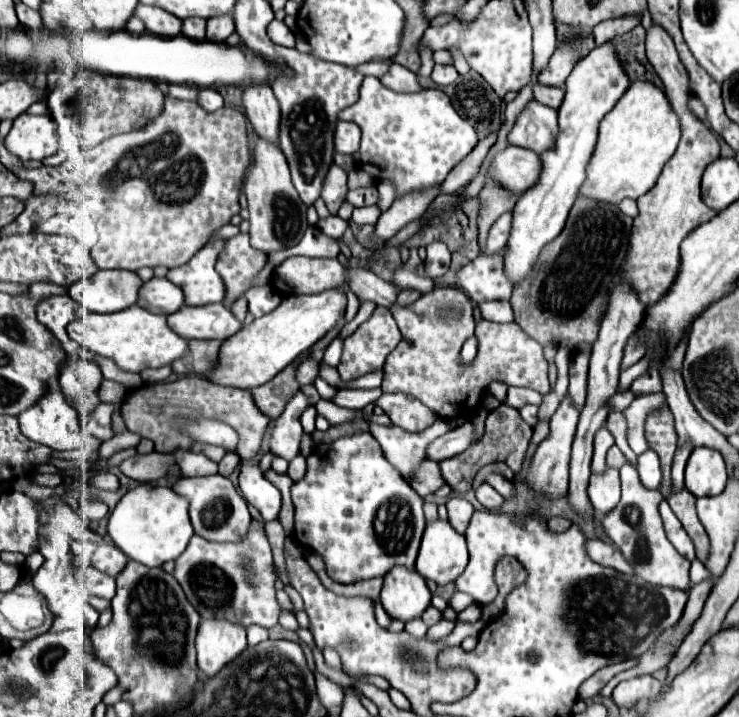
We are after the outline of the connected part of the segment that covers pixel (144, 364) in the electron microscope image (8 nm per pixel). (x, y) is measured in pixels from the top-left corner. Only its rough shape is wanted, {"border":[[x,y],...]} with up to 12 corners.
{"border":[[140,306],[88,314],[68,336],[126,372],[186,356],[188,340]]}

